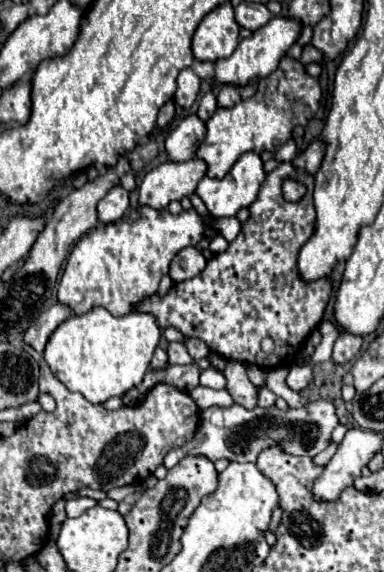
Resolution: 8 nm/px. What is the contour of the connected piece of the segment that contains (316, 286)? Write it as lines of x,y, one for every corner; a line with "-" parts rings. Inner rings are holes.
280,163
274,171
266,175
266,181
262,183
262,189
256,197
256,201
250,205
250,219
242,225
240,235
230,243
230,247
224,253
214,255
206,269
196,275
194,279
182,281
172,285
168,295
162,299
158,295
142,301
136,309
144,313
152,313
158,319
158,325
162,329
176,327
186,337
198,337
202,339
212,353
224,357
242,361
248,365
258,365
262,369
272,369
278,365
292,363
300,345
310,335
310,331
320,323
324,315
324,307
330,299
330,281
320,279
316,283
302,283
296,269
296,257
300,247
306,243
306,239
314,231
314,205
312,205
312,175
306,175
304,171
298,171
292,167
292,163
-
286,179
296,179
304,183
306,195
292,203
284,199
282,183
-
264,337
270,337
274,341
274,351
264,353
260,343

